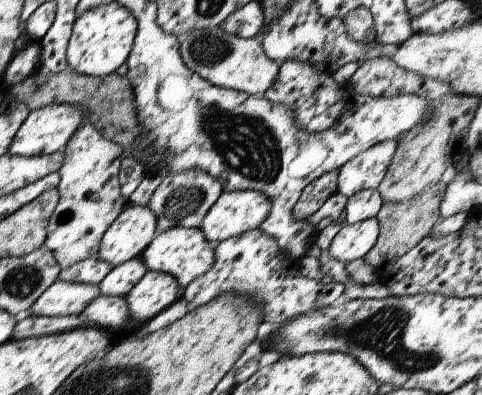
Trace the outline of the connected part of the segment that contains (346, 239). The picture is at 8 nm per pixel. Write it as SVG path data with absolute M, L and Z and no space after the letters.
M376 217L344 226L334 236L328 249L329 254L336 260L350 263L356 258L364 258L378 237L379 222Z

